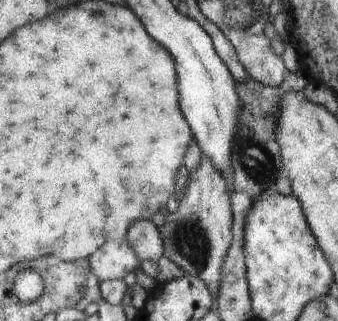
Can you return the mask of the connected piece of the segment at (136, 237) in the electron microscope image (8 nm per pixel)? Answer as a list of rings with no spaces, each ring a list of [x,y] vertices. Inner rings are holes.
[[[138,220],[128,228],[126,236],[130,248],[140,260],[157,262],[164,255],[164,244],[157,226],[151,220]]]

